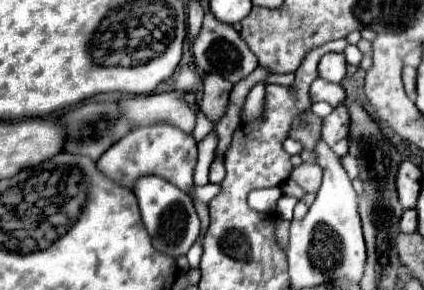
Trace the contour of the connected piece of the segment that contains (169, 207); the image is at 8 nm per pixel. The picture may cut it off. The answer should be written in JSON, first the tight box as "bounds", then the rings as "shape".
{"bounds":[134,176,200,258],"shape":[[[142,176],[134,186],[134,194],[138,198],[142,222],[152,238],[154,248],[158,252],[174,256],[174,258],[184,256],[200,232],[200,220],[196,216],[196,210],[192,206],[190,196],[158,176]]]}

